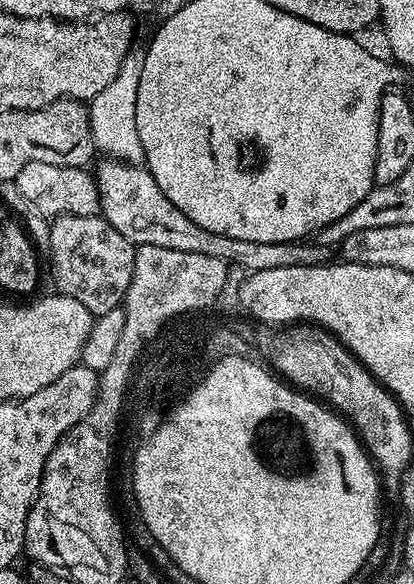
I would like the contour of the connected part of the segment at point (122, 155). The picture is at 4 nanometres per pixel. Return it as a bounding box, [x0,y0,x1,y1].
[88,48,144,163]

